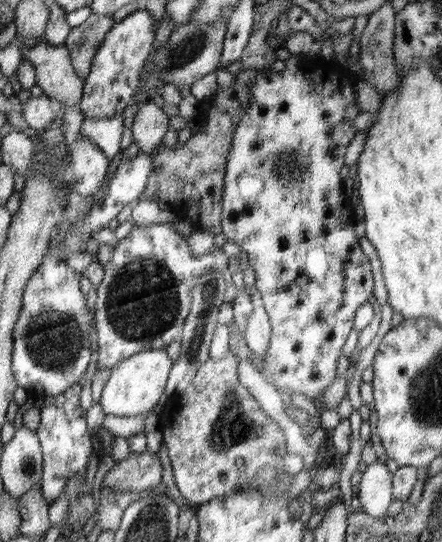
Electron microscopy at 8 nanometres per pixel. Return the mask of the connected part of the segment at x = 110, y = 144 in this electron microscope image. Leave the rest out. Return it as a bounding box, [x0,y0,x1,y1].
[81,115,124,160]

